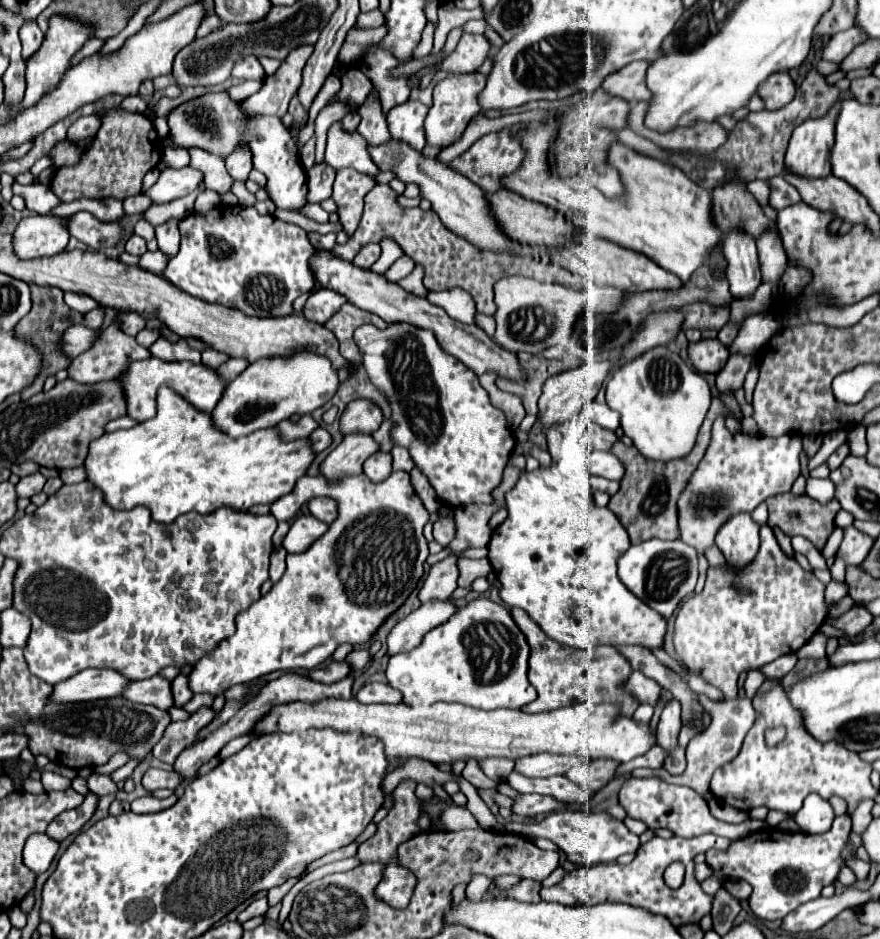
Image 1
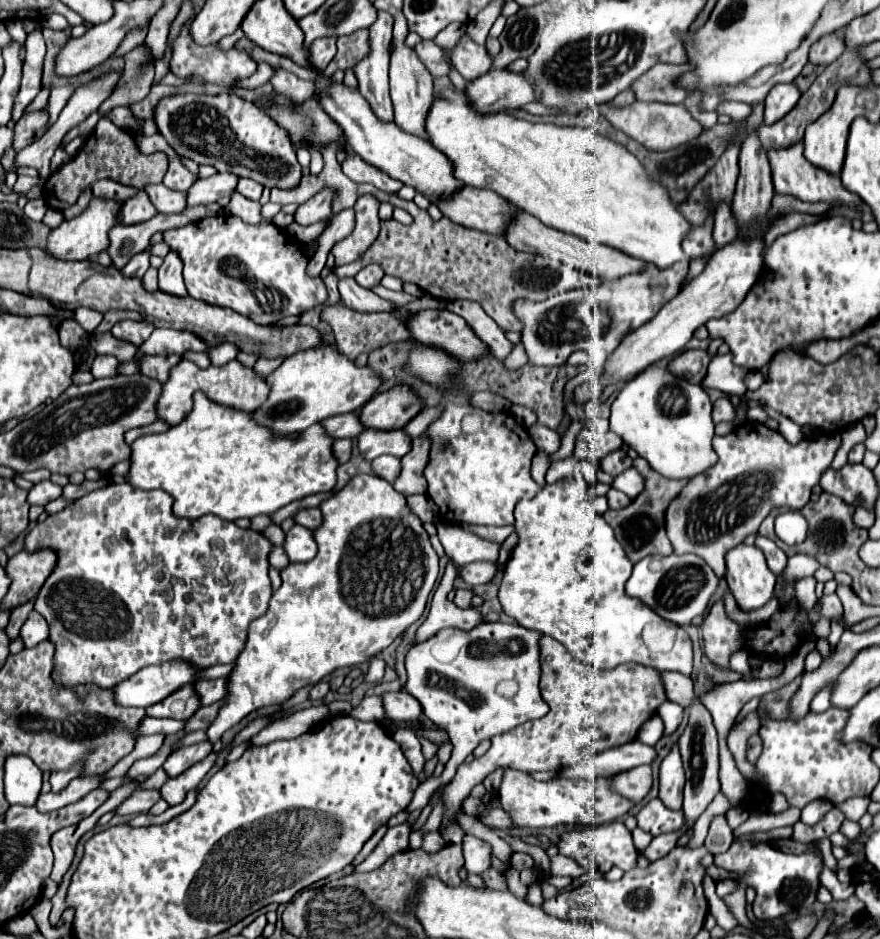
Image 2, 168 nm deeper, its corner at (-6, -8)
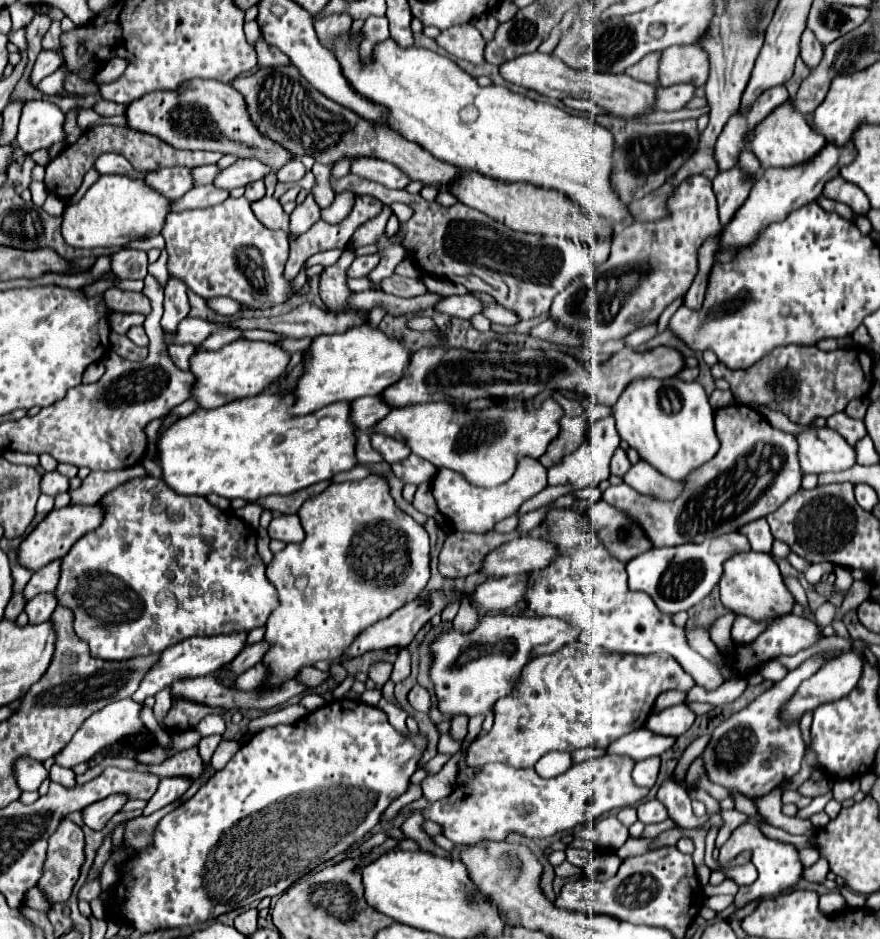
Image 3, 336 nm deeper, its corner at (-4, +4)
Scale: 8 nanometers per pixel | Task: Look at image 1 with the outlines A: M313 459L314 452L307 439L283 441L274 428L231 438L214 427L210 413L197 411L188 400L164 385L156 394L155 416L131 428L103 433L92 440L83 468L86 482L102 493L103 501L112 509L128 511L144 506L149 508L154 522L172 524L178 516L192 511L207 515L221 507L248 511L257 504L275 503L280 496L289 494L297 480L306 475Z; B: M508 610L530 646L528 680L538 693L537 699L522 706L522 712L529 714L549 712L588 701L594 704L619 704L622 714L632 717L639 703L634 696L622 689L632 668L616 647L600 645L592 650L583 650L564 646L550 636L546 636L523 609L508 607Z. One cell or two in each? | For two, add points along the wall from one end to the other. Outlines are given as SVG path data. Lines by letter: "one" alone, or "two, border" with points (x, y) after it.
A: one
B: one

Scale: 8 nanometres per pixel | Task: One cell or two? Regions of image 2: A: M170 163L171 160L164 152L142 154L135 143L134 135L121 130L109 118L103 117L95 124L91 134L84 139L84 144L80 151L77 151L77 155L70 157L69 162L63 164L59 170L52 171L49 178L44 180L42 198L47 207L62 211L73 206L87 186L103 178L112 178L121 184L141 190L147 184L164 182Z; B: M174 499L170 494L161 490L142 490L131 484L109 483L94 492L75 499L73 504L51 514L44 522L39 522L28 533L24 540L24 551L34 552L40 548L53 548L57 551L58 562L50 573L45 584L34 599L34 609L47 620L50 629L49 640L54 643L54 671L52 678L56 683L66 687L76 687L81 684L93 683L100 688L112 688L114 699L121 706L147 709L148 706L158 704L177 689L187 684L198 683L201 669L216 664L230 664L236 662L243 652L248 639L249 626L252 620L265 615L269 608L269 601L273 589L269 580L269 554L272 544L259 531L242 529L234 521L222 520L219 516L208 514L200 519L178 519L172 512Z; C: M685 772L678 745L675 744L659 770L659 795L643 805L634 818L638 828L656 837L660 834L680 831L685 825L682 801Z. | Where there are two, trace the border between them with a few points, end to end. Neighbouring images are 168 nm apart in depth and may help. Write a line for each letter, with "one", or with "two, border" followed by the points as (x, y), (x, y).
A: one
B: two, border (200, 669), (188, 659), (168, 659), (160, 664), (147, 665), (111, 687)
C: two, border (658, 797), (669, 808), (681, 811)

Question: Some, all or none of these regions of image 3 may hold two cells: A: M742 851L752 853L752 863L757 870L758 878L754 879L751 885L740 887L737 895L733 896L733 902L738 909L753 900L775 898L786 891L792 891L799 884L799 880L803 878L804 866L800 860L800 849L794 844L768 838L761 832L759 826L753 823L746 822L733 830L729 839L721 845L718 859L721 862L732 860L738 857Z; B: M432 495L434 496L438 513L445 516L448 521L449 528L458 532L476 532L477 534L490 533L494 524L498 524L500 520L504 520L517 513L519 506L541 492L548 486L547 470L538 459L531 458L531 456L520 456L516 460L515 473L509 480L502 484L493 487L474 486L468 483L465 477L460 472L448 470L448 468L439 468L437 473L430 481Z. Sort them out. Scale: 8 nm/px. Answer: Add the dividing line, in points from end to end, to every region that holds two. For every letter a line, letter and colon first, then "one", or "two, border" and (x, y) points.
A: one
B: one

